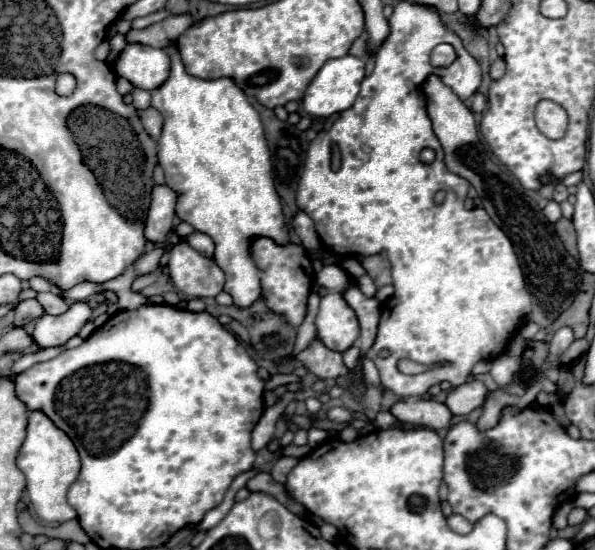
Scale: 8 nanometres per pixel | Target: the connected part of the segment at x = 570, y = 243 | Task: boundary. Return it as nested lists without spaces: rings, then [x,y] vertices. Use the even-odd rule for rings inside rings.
[[[561,218],[561,220],[555,224],[555,230],[557,230],[557,236],[561,238],[561,242],[565,244],[567,252],[571,252],[571,256],[577,258],[577,236],[575,236],[575,228],[573,228],[571,220]]]

